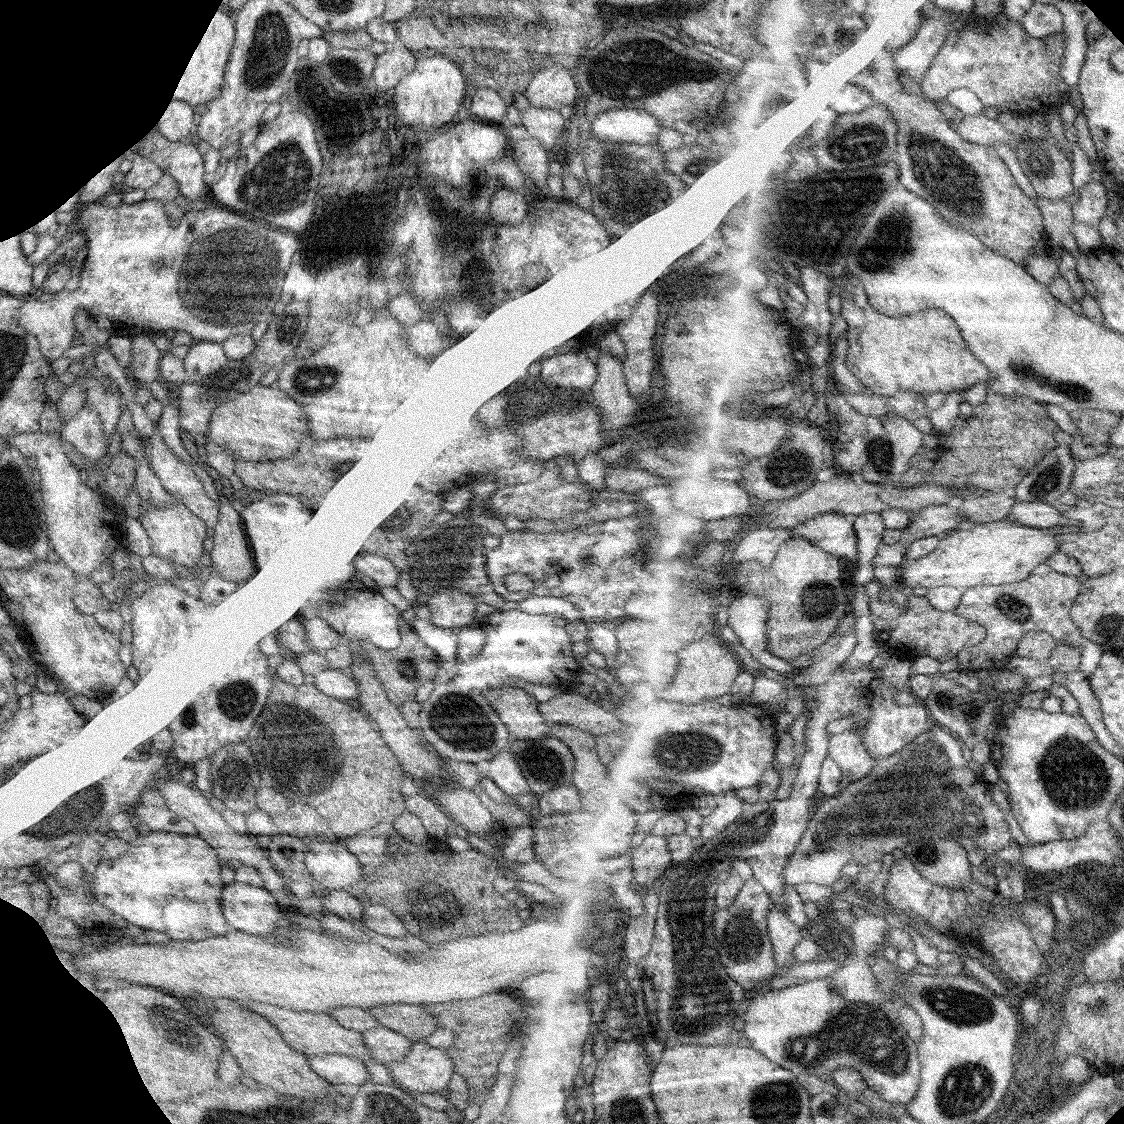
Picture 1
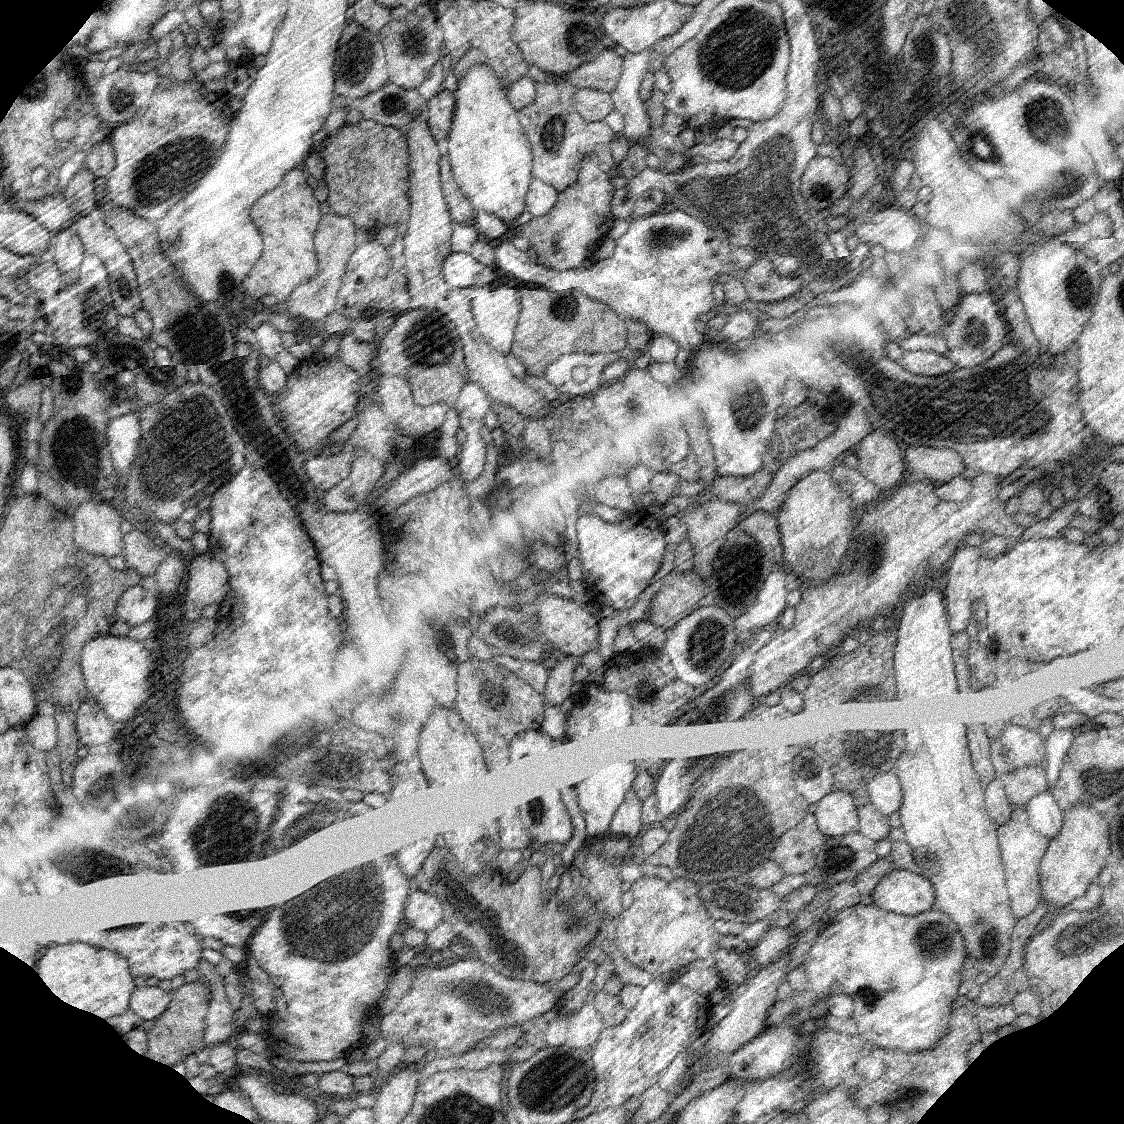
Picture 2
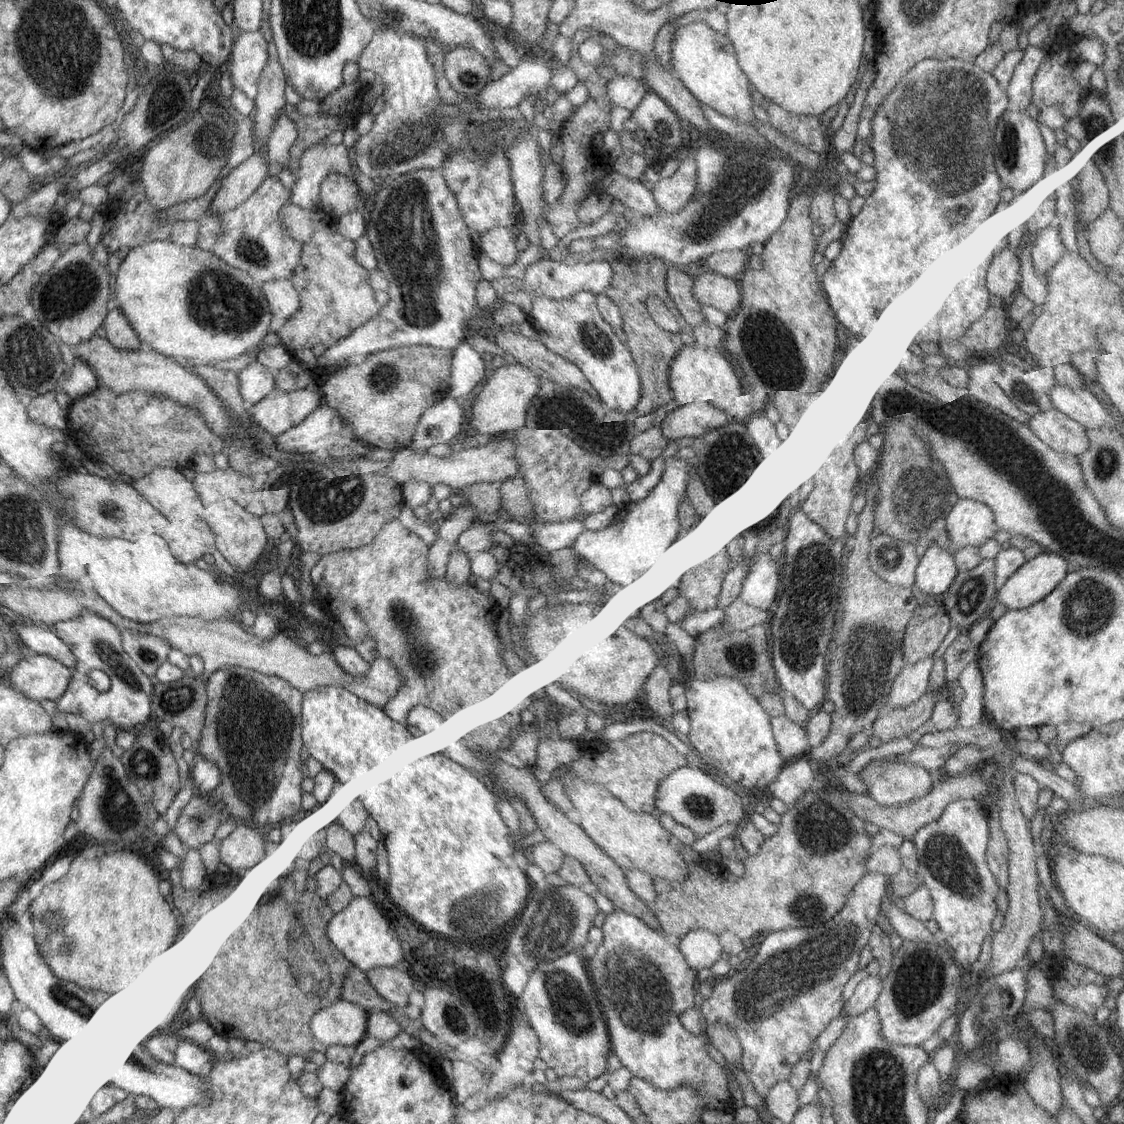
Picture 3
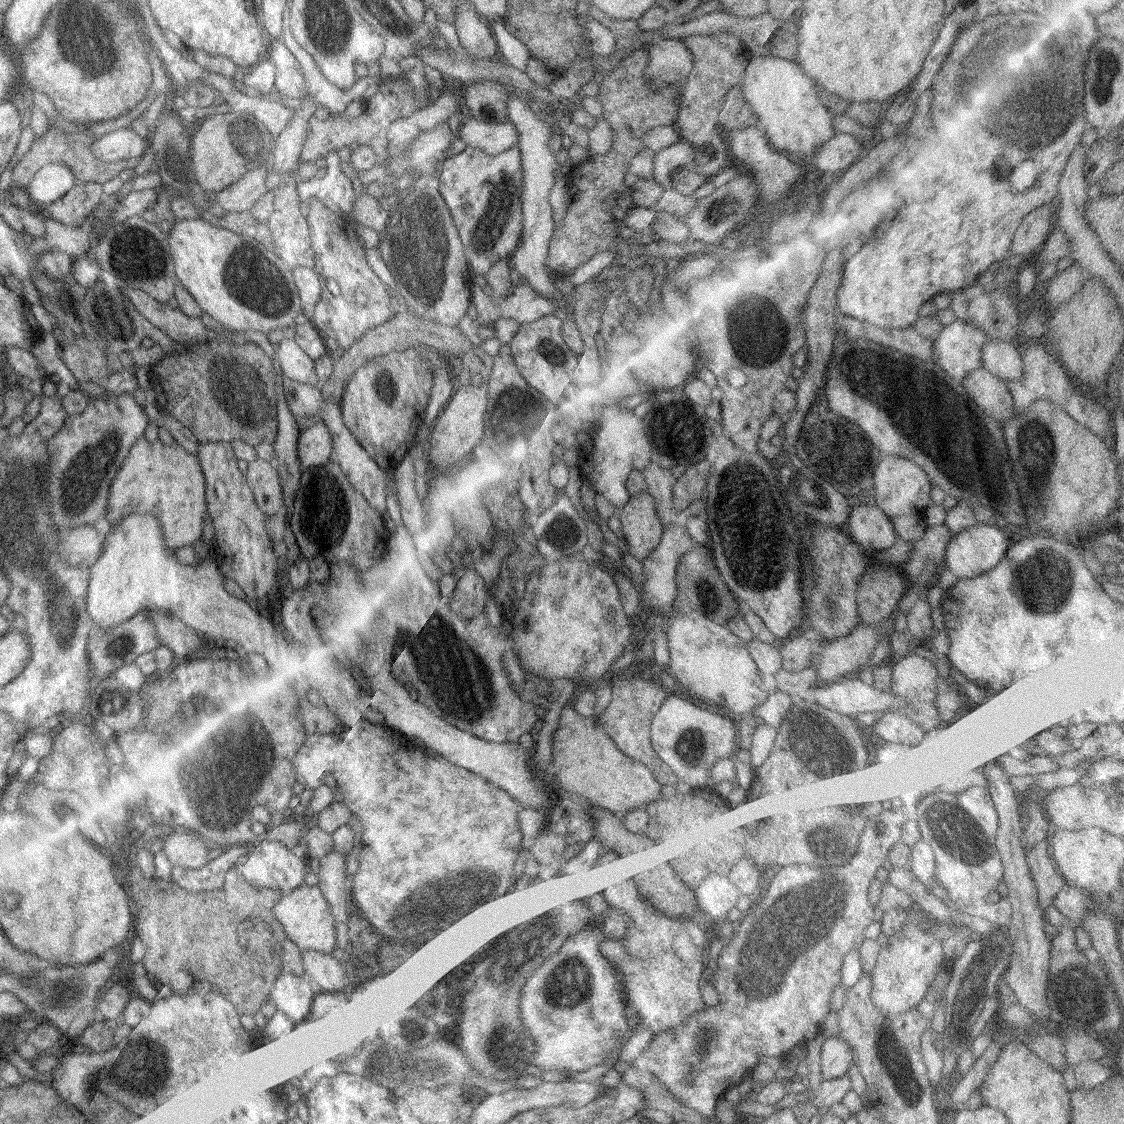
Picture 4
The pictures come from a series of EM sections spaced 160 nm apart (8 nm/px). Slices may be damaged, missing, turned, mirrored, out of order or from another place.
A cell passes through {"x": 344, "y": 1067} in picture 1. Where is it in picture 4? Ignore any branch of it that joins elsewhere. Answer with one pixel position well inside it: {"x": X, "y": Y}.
{"x": 1002, "y": 359}

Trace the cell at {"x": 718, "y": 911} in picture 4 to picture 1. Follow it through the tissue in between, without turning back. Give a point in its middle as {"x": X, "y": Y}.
{"x": 203, "y": 359}

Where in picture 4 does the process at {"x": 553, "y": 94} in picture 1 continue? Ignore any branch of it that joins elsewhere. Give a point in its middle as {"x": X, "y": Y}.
{"x": 189, "y": 852}

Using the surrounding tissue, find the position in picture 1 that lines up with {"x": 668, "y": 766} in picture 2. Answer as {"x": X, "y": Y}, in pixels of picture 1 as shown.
{"x": 357, "y": 682}

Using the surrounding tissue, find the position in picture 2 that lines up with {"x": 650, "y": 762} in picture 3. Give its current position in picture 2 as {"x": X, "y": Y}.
{"x": 518, "y": 715}

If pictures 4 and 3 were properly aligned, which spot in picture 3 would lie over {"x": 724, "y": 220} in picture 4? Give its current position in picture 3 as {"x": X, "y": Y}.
{"x": 709, "y": 212}

